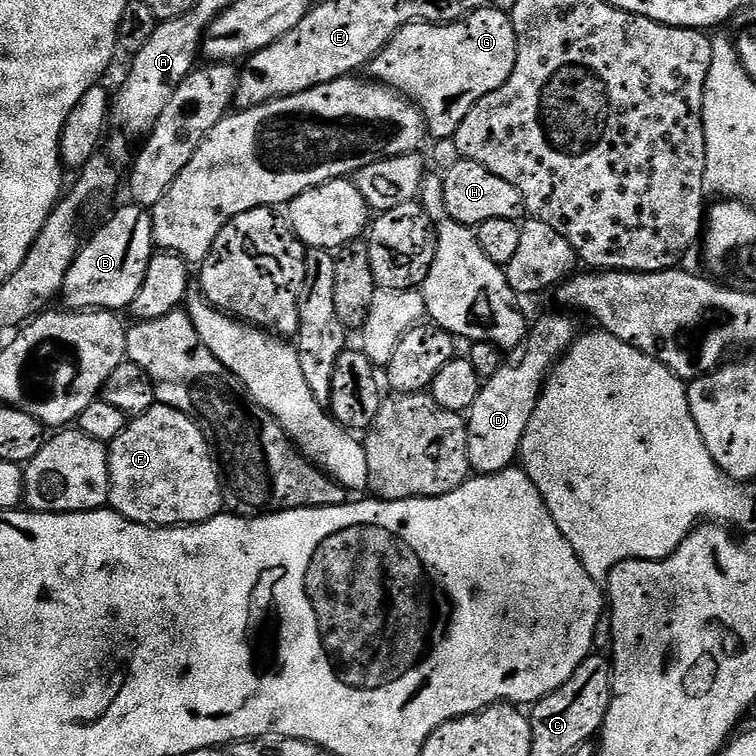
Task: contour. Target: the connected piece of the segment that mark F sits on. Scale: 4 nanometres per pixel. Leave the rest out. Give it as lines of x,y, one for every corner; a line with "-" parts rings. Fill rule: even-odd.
157,402
146,414
129,419
126,430
108,445
108,465
108,504
111,511
130,522
146,524
149,528
175,528
213,520
225,511
224,485
212,445
191,418
165,404

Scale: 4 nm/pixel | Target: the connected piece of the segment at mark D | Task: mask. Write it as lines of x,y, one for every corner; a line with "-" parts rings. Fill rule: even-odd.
560,315
564,316
544,316
537,324
535,321
529,327
526,347
519,353
520,360
513,364
512,361
505,362
498,374
487,377
481,383
478,398
474,398
474,406
466,414
468,457
473,473
493,476
495,472
513,467
519,457
520,443
526,434
526,426
530,426
530,418
540,400
544,381
578,335
575,322
568,317
571,315

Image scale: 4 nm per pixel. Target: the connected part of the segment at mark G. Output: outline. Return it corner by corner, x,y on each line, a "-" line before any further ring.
495,6
470,13
465,20
453,24
407,24
390,38
386,47
366,65
366,72
377,84
391,88
393,92
411,100
424,115
424,126
429,137
451,141
462,118
474,110
474,106
486,94
494,94
510,78
516,65
516,35
511,15

